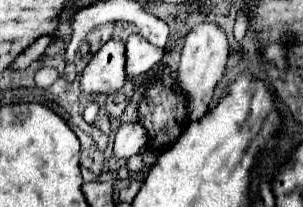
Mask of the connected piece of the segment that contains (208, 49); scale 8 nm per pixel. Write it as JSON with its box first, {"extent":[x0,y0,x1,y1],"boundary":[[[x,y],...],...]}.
{"extent":[176,22,228,120],"boundary":[[[202,22],[198,26],[194,26],[186,40],[184,40],[184,48],[182,48],[182,56],[180,56],[180,66],[178,66],[178,78],[176,82],[180,84],[180,88],[184,90],[186,98],[188,98],[188,110],[190,110],[190,120],[198,120],[210,106],[210,96],[214,94],[216,84],[220,82],[224,68],[226,68],[226,60],[228,60],[228,36],[222,30],[222,26],[218,24],[210,24],[210,22]]]}

